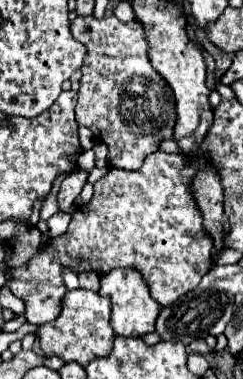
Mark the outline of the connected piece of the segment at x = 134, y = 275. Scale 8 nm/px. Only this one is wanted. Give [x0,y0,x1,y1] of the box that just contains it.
[99,267,161,337]

